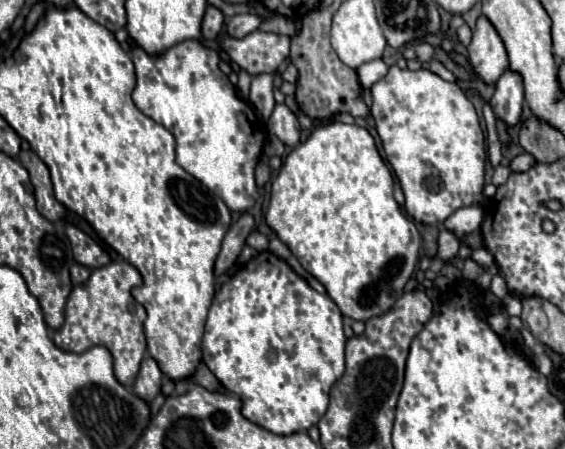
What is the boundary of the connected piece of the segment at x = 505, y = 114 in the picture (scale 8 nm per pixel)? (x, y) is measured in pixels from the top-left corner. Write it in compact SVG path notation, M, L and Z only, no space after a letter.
M507 69L495 85L495 93L491 97L491 107L499 119L507 125L517 125L521 119L523 107L523 79L519 73Z

